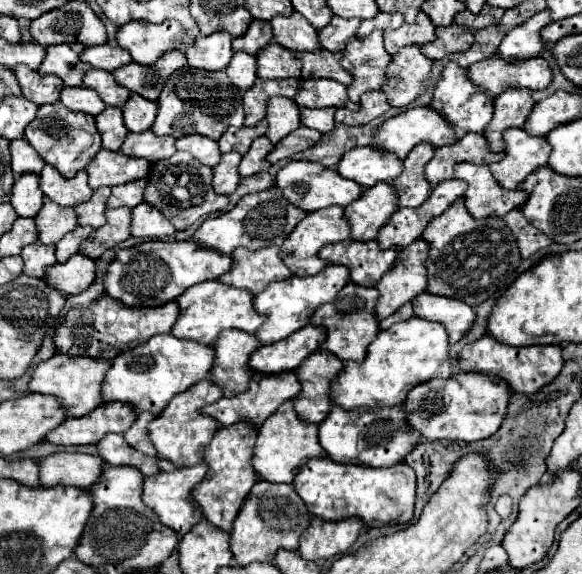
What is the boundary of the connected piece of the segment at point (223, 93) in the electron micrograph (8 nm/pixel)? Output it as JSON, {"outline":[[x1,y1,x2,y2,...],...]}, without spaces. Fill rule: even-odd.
{"outline":[[183,67,167,79,163,93,159,97,157,119,151,127,155,135,171,135,175,139,185,135,207,135,219,139,229,125,241,127,245,121,241,91,231,83,225,71,203,71,193,67]]}

